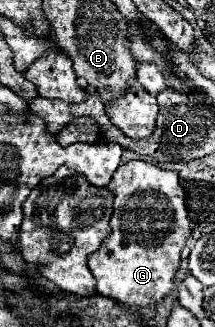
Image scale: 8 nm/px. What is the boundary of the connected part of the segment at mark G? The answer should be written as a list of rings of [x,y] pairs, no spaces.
[[[131,160],[115,170],[111,182],[107,184],[107,190],[113,194],[113,218],[109,222],[111,232],[109,238],[105,238],[105,242],[99,246],[99,250],[89,256],[89,268],[97,280],[97,292],[123,306],[157,304],[175,288],[181,250],[193,234],[193,220],[189,218],[185,206],[185,190],[181,186],[179,174],[143,160]]]

